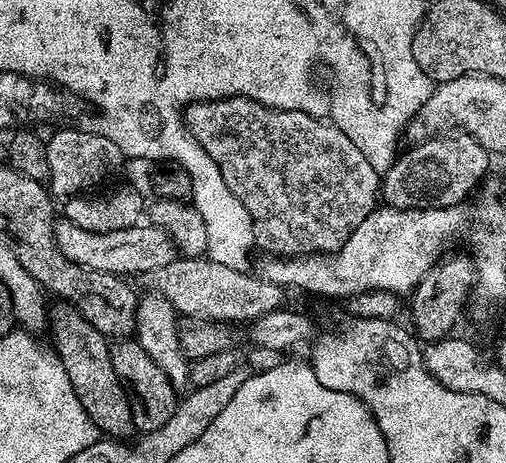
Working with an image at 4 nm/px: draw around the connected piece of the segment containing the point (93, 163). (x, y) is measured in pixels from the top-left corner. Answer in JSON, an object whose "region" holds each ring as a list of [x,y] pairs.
{"region":[[[94,129],[91,130],[59,130],[52,138],[46,139],[49,162],[47,182],[50,193],[56,199],[70,200],[94,191],[99,188],[94,186],[101,185],[122,162],[125,162],[125,155],[119,151],[117,144],[113,144],[113,140]]]}

